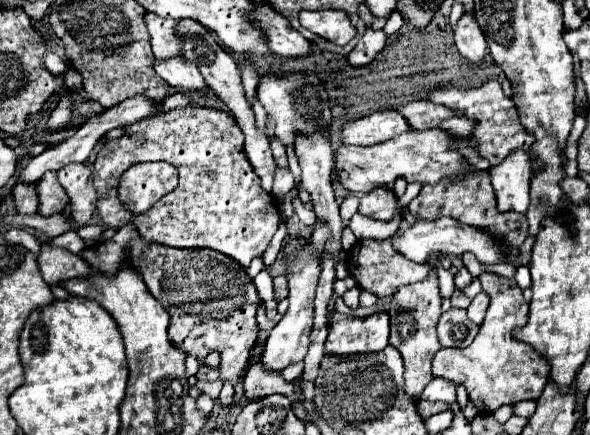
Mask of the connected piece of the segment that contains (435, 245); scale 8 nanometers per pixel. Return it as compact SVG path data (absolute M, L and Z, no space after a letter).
M446 216L436 218L436 220L416 222L404 234L394 234L394 248L412 262L426 262L428 256L434 252L442 252L446 256L462 256L462 254L470 252L482 264L500 264L500 262L514 264L520 258L518 248L510 246L504 236L494 236L484 228L460 224L454 218L446 218Z

